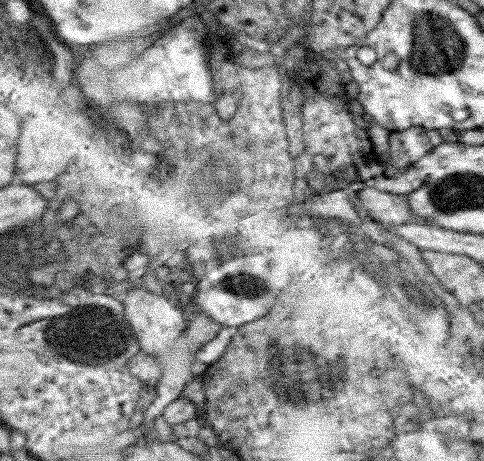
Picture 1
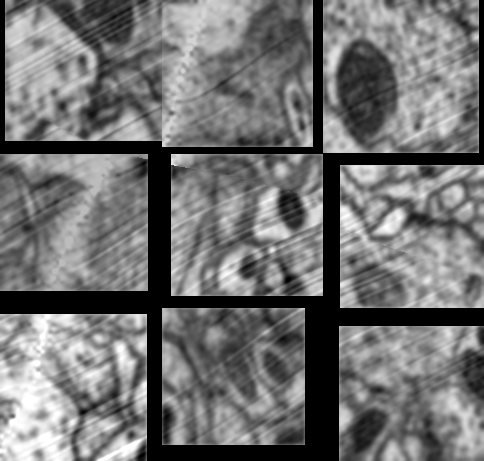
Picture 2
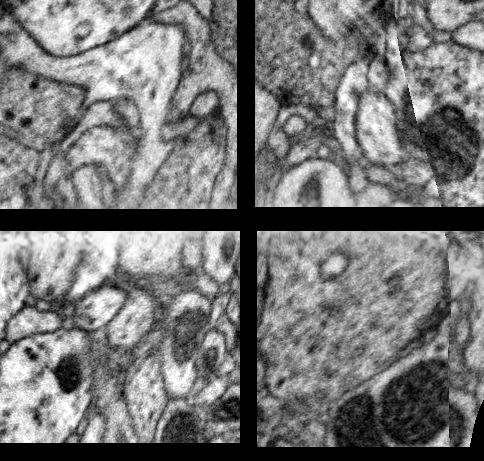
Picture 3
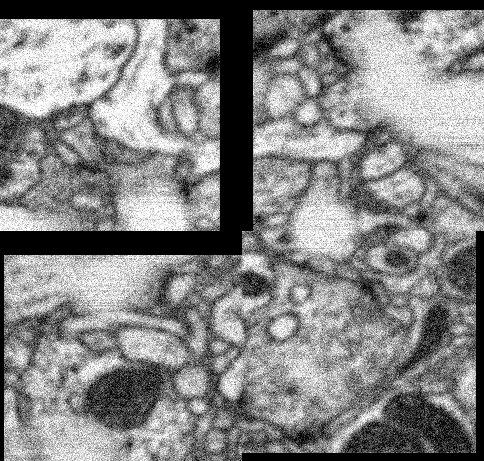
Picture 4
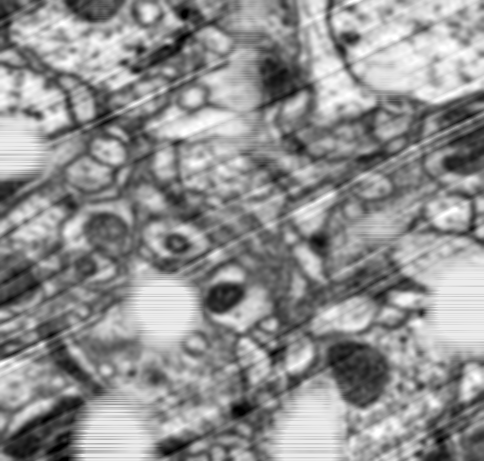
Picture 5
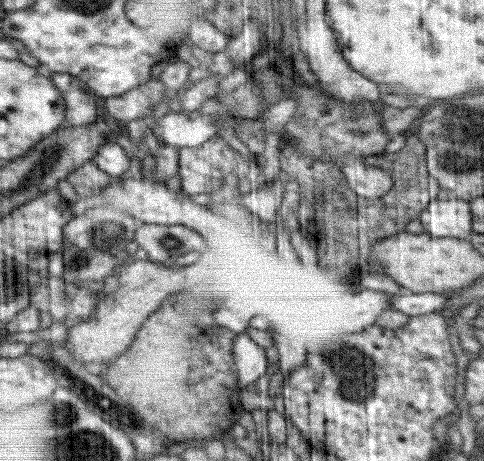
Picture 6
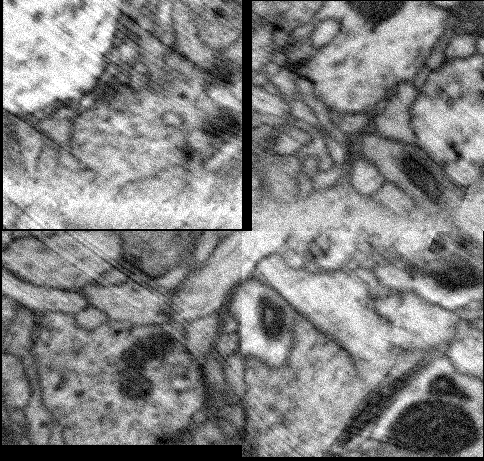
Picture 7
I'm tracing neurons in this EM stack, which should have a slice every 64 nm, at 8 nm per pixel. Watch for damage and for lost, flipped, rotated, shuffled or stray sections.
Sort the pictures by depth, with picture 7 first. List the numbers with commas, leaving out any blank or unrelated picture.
7, 6, 5, 4, 3, 2, 1

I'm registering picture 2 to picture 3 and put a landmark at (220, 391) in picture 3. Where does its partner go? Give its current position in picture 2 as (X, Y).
(349, 415)

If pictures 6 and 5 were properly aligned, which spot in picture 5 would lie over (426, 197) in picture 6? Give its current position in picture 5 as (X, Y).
(425, 196)

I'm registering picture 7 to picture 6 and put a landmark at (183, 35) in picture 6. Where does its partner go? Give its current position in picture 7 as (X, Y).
(279, 57)

